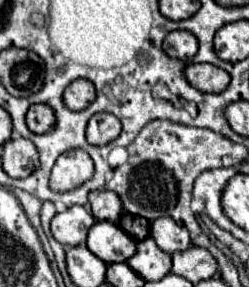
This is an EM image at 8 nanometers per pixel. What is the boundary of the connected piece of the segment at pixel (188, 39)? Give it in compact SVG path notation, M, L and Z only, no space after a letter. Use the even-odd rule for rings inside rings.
M175 30L175 32L169 32L167 38L163 40L163 50L171 58L191 62L193 56L197 54L197 42L191 32Z

